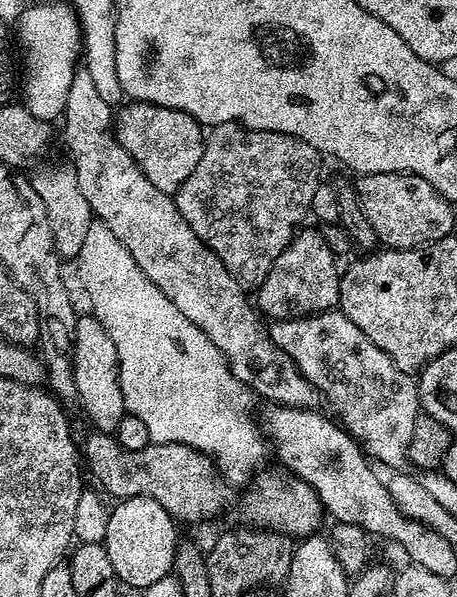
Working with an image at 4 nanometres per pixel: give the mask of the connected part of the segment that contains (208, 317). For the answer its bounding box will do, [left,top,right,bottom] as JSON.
[62,66,320,408]

